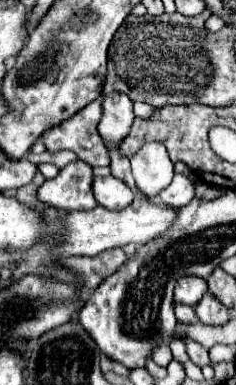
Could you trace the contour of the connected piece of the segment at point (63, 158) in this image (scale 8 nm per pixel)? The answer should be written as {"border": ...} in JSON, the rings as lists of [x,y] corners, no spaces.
{"border":[[[46,151],[44,155],[39,156],[28,153],[28,159],[30,159],[32,163],[52,163],[59,169],[62,169],[68,163],[78,160],[78,157],[72,151],[60,151],[55,153]]]}

